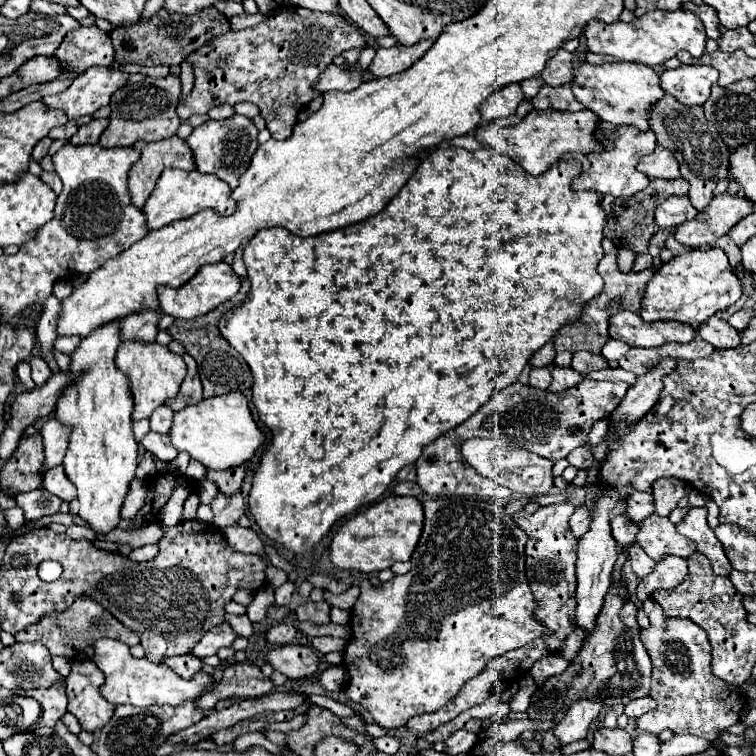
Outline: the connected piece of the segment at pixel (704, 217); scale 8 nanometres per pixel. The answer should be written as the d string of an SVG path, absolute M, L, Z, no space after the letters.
M730 194L714 196L704 212L674 230L674 238L690 248L710 248L716 238L728 234L730 228L750 212L752 202L748 202L748 198Z

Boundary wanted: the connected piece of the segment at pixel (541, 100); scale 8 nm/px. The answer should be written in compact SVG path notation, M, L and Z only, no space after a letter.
M562 84L562 86L542 86L538 90L538 94L532 98L532 106L536 110L546 110L546 108L556 108L556 110L570 110L570 112L576 112L576 110L582 110L584 104L580 104L574 94L572 94L572 88L570 84Z

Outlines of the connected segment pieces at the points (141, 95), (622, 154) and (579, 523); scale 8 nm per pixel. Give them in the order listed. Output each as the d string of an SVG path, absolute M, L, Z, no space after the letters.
M146 76L142 82L126 84L124 88L116 90L110 100L110 124L100 136L100 146L114 148L114 146L132 146L136 140L156 142L176 134L180 126L180 116L176 114L180 96L180 80L176 76L166 78L150 78Z
M600 121L597 131L602 132L600 142L616 142L614 148L604 150L604 152L592 152L588 154L590 160L590 170L578 174L572 182L572 190L594 190L598 194L610 194L610 196L618 196L618 198L626 198L632 196L640 190L644 190L644 186L648 186L650 178L642 172L636 170L638 160L644 154L650 154L656 146L656 136L652 130L636 130L634 126L614 126L609 122Z
M576 508L576 512L570 518L570 530L576 538L580 538L590 524L590 508Z

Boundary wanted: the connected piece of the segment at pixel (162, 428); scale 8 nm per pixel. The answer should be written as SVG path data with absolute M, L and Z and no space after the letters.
M158 406L150 416L150 430L166 434L172 426L172 416L174 416L174 412L168 406Z

